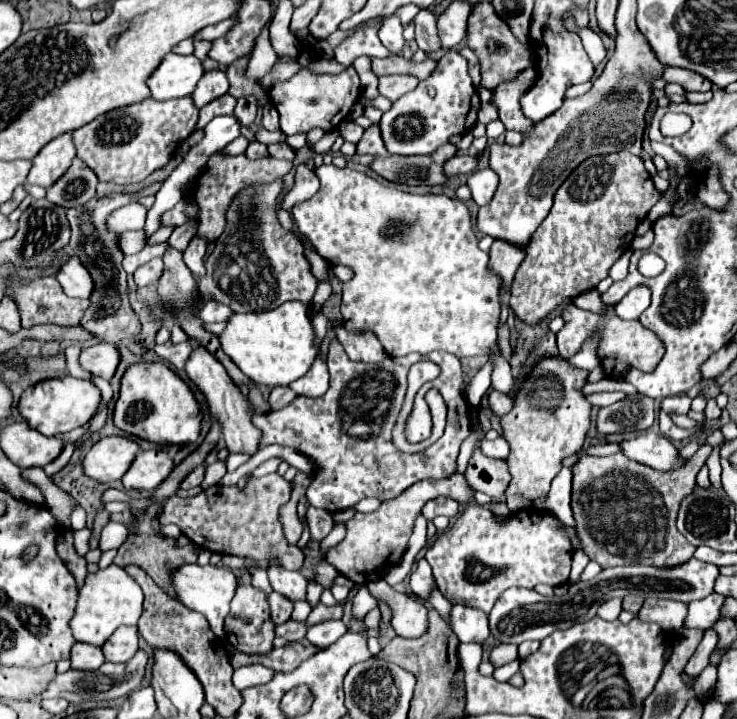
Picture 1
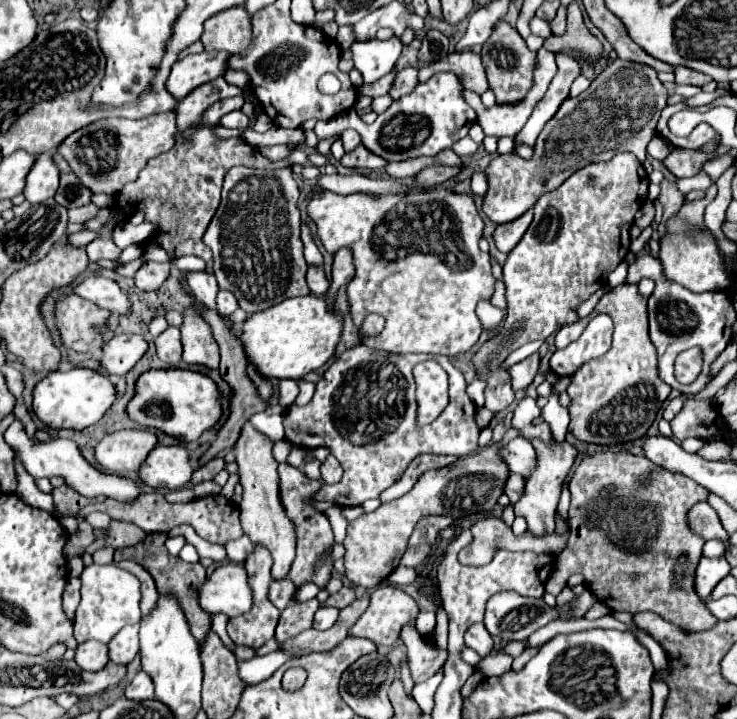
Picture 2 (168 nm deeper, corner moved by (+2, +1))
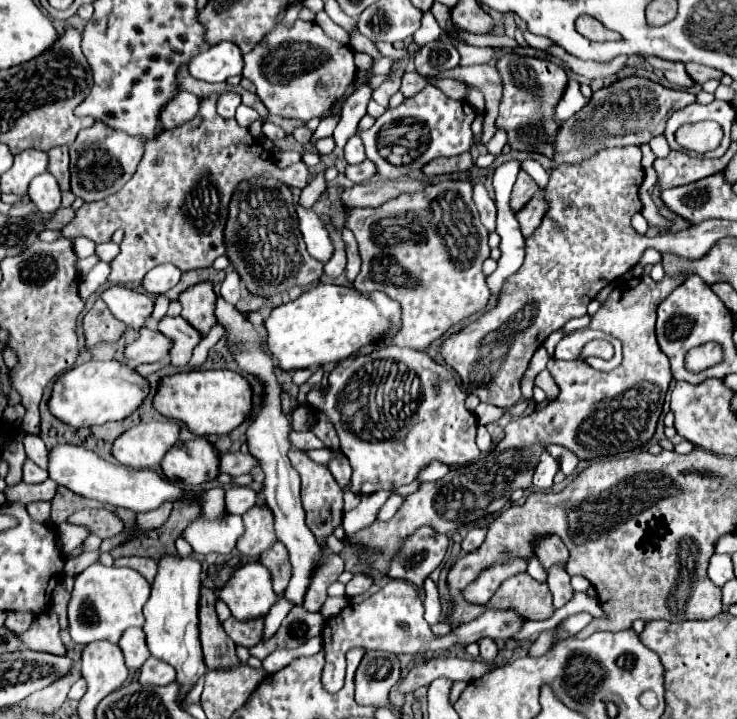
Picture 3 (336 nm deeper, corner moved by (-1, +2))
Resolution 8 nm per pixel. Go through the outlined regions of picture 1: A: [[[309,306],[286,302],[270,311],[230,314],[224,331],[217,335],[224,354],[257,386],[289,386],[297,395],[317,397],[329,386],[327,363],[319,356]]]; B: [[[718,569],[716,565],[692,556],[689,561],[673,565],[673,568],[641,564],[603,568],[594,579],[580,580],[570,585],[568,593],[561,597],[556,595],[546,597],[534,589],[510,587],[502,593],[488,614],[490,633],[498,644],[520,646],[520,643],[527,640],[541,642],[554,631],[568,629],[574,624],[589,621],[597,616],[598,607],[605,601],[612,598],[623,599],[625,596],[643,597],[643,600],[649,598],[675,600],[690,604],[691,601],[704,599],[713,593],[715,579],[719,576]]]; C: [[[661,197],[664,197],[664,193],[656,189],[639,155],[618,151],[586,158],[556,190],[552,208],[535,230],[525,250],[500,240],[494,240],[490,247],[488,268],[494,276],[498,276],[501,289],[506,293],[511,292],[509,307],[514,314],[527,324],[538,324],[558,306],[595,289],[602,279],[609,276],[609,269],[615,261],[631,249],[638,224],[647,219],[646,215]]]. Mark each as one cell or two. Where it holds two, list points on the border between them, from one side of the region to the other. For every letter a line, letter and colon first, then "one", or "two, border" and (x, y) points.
A: two, border (318, 356), (302, 376), (288, 385)
B: one
C: two, border (525, 250), (524, 256), (513, 274), (510, 284), (511, 291)

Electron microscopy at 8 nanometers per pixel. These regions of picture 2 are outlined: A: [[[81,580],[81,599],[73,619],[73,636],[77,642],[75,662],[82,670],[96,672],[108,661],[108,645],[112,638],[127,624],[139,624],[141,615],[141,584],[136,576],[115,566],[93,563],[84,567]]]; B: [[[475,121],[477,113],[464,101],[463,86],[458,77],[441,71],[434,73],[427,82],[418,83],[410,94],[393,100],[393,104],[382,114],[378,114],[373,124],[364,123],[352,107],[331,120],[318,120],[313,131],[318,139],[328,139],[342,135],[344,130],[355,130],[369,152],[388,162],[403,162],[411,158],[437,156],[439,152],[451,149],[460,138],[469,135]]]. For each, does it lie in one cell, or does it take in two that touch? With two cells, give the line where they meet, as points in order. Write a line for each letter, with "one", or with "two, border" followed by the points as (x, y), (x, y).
A: two, border (77, 644), (87, 640), (99, 640), (106, 645)
B: one

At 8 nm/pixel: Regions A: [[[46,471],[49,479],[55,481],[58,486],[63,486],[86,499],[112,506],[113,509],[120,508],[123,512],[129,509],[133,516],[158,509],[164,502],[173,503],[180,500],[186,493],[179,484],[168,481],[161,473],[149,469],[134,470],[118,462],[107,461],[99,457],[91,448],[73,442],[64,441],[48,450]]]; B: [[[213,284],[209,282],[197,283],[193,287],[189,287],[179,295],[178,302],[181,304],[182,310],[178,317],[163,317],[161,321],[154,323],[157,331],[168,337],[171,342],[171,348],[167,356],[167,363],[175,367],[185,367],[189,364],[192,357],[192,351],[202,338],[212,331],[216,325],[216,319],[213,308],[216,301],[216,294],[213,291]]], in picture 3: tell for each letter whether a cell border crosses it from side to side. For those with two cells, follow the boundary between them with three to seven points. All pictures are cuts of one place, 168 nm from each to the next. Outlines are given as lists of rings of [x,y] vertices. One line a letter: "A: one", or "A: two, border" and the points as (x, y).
A: one
B: two, border (180, 315), (191, 325), (202, 337)

